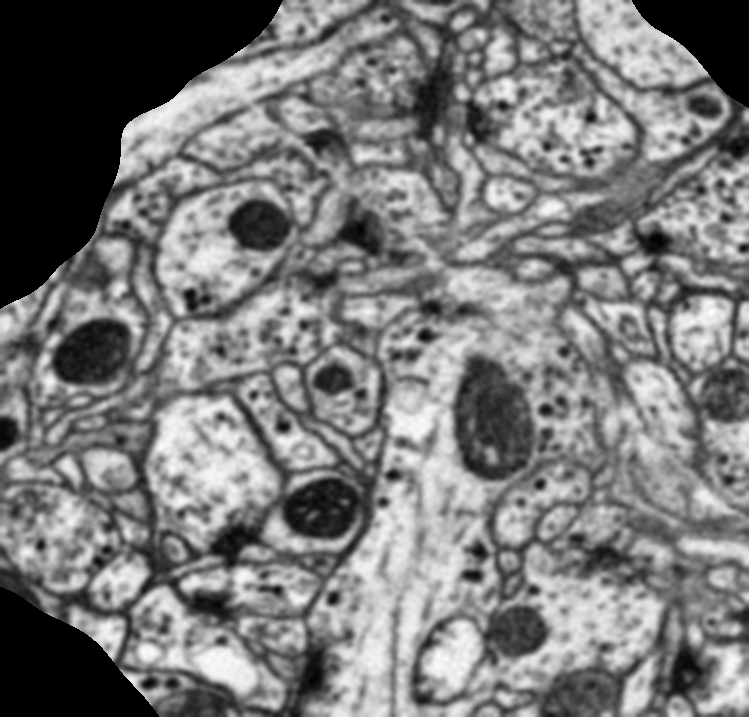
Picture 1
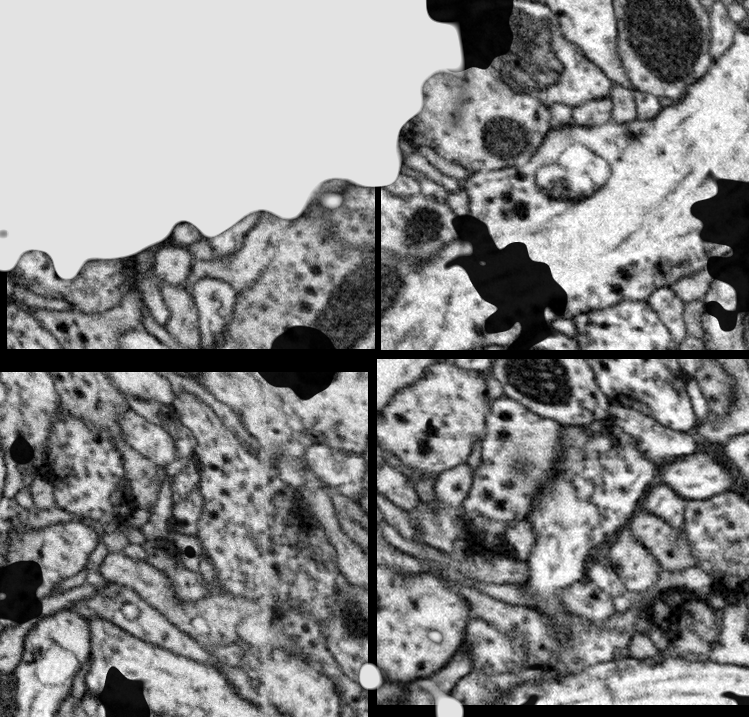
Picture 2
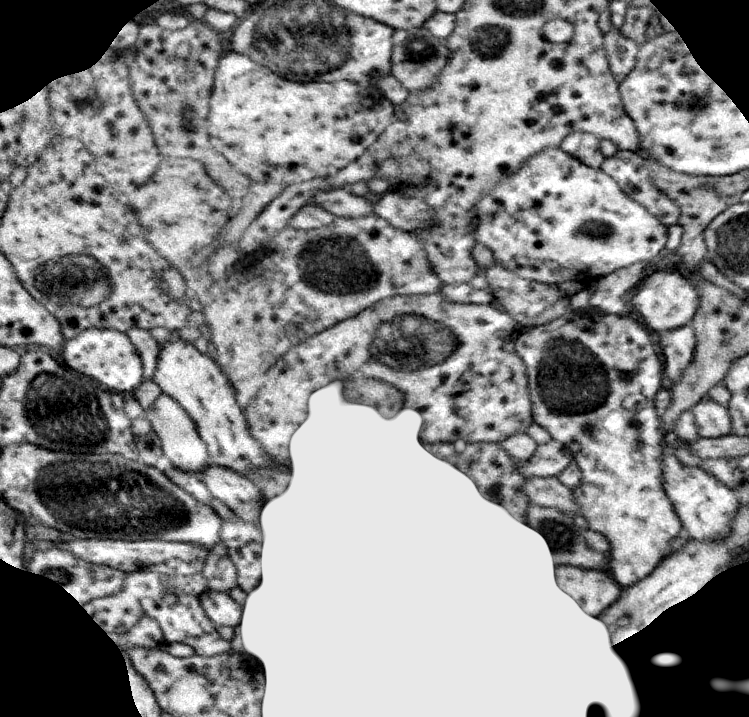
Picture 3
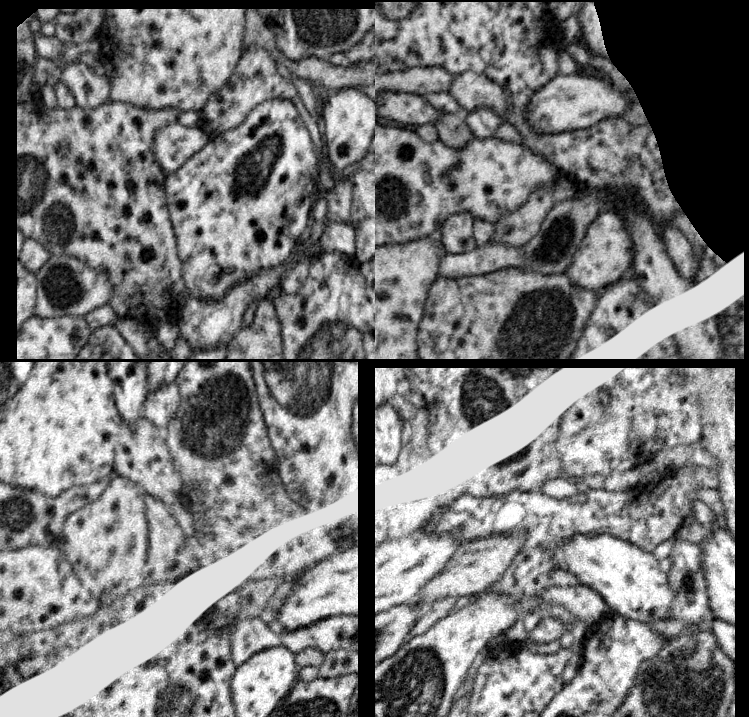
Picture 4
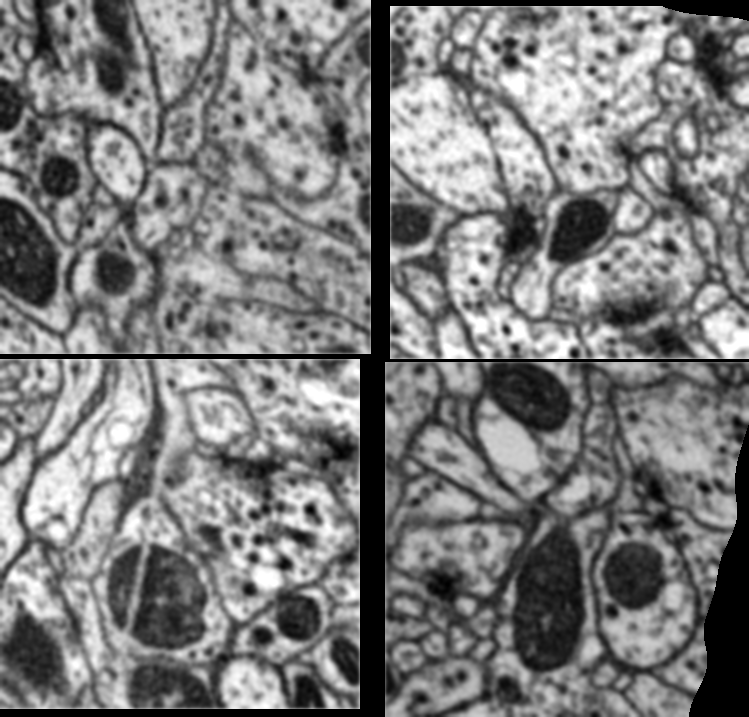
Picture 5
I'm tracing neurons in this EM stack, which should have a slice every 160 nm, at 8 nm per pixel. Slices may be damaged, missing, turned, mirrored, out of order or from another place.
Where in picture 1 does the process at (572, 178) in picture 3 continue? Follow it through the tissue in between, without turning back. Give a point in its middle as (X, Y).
(283, 590)

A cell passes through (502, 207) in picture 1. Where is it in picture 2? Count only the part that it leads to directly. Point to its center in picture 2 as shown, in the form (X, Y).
(155, 443)

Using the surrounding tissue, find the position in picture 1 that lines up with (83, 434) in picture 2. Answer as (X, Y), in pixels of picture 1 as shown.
(575, 139)

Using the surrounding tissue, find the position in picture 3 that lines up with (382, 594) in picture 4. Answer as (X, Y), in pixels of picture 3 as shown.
(225, 455)

